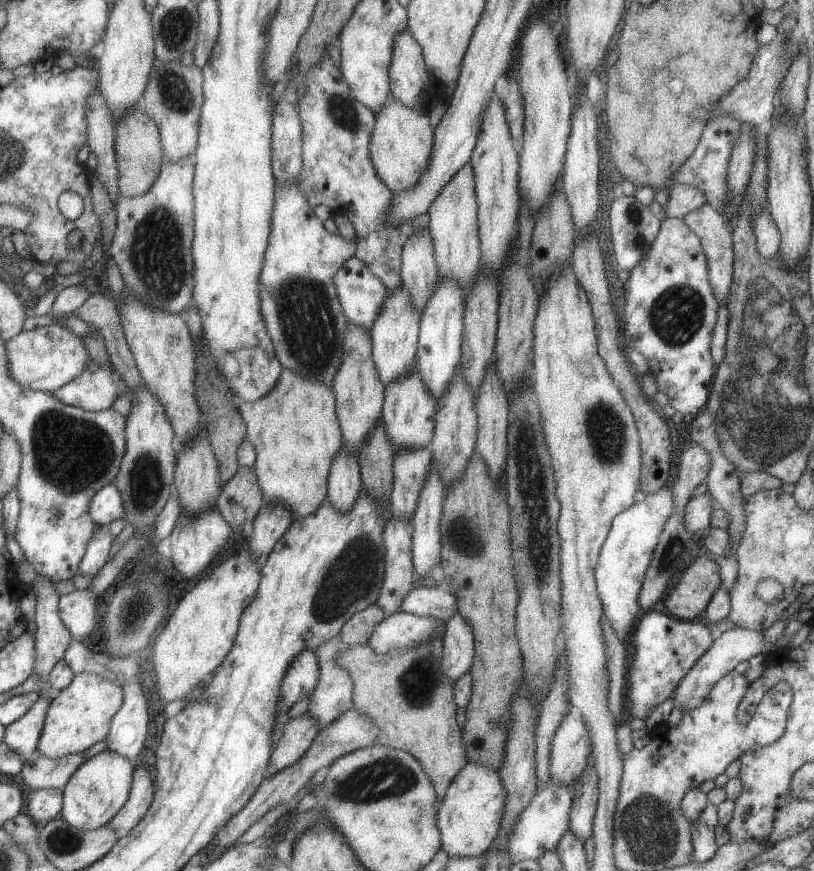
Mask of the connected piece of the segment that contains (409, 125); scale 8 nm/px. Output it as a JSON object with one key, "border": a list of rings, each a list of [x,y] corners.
{"border":[[[391,98],[379,112],[375,112],[375,122],[369,141],[369,160],[381,184],[389,192],[403,192],[417,184],[419,176],[425,172],[429,162],[429,152],[433,146],[433,130],[429,119],[420,110],[407,108],[399,100]]]}

